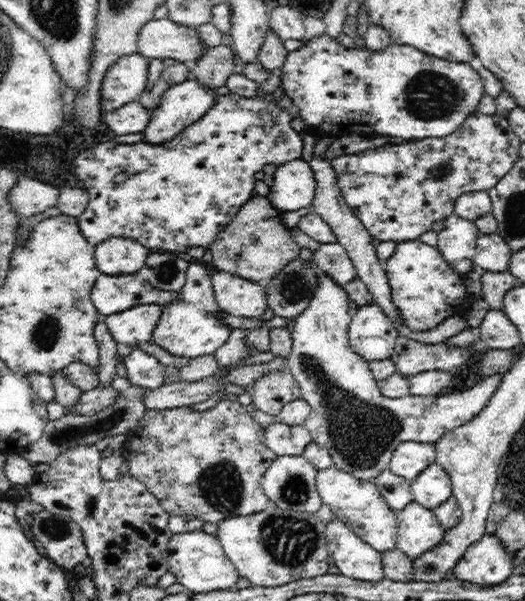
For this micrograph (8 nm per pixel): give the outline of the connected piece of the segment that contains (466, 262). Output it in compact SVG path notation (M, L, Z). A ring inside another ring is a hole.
M451 215L445 218L443 229L438 231L436 248L457 273L467 274L475 266L473 259L479 235L473 221Z

